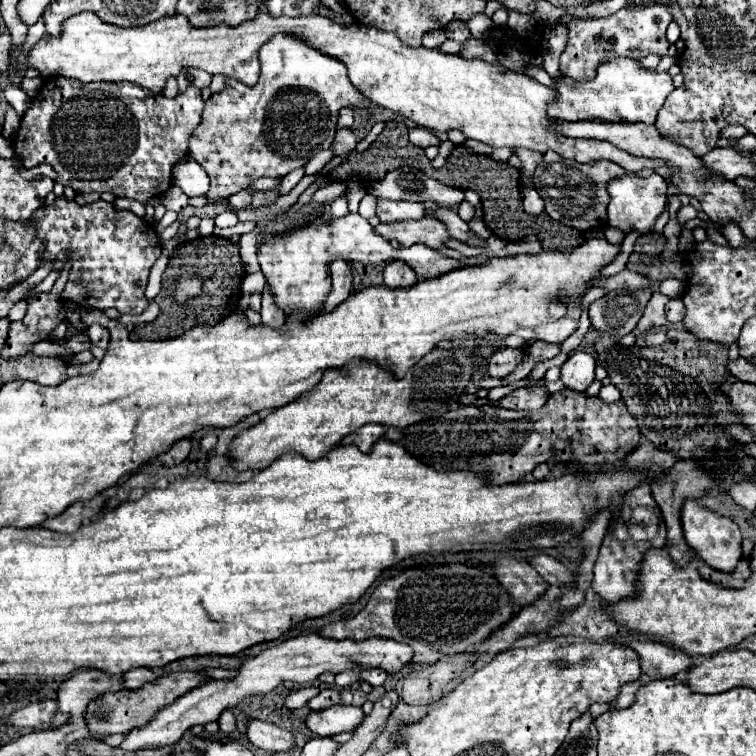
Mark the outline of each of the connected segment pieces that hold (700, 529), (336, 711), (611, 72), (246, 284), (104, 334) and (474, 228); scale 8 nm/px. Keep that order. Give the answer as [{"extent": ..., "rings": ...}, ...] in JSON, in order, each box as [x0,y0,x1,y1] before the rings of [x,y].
[{"extent":[682,500,742,572],"rings":[[[688,500],[682,508],[682,528],[688,546],[694,550],[694,554],[706,562],[710,568],[720,572],[734,572],[740,558],[742,558],[742,534],[740,528],[726,516],[720,516],[704,506],[698,504],[698,500]]]},{"extent":[304,704,364,736],"rings":[[[336,704],[332,708],[326,708],[320,712],[310,710],[304,722],[306,722],[308,730],[312,730],[318,736],[334,736],[340,732],[354,730],[362,718],[364,718],[362,708]]]},{"extent":[546,58,674,124],"rings":[[[620,58],[620,60],[610,60],[608,64],[600,64],[596,70],[596,76],[592,80],[582,80],[576,82],[564,74],[560,74],[558,80],[554,80],[554,90],[556,96],[554,100],[548,104],[546,112],[550,118],[556,120],[592,120],[592,118],[600,118],[600,120],[608,120],[608,122],[624,122],[624,124],[632,124],[632,122],[644,122],[644,124],[654,124],[656,122],[656,112],[662,108],[666,96],[674,90],[672,78],[662,72],[654,72],[654,70],[644,70],[638,66],[636,60],[630,58]]]},{"extent":[241,272,264,295],"rings":[[[258,272],[258,274],[250,274],[242,280],[241,292],[251,295],[254,290],[262,290],[264,288],[264,276]]]},{"extent":[88,324,110,348],"rings":[[[94,324],[94,326],[90,326],[88,328],[88,336],[90,336],[90,342],[94,344],[94,346],[100,346],[100,348],[108,348],[108,342],[110,342],[110,334],[108,334],[108,330],[104,328],[104,326],[100,326],[100,324]]]},{"extent":[468,218,492,240],"rings":[[[472,218],[472,220],[468,222],[468,226],[470,226],[470,232],[472,232],[474,236],[478,236],[480,240],[488,240],[488,238],[492,236],[490,228],[484,224],[482,218]]]}]

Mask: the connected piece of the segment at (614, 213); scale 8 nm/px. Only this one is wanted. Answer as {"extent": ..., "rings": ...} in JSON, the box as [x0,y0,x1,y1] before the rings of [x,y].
{"extent":[608,176,668,232],"rings":[[[622,176],[616,180],[608,182],[608,194],[610,194],[610,204],[608,204],[608,224],[614,228],[620,228],[624,232],[638,230],[638,232],[650,232],[654,226],[656,218],[664,212],[666,208],[666,190],[668,182],[662,176]]]}

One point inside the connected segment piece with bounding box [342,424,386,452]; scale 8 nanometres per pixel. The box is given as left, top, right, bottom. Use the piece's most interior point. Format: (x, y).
(365, 437)

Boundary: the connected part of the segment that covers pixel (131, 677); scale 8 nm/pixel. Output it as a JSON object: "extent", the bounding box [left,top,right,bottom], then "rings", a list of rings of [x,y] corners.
{"extent":[122,668,158,690],"rings":[[[134,668],[134,670],[126,672],[122,678],[126,680],[124,688],[136,690],[136,688],[142,688],[144,684],[148,684],[152,680],[158,680],[158,674],[154,670],[150,670],[150,668]]]}

